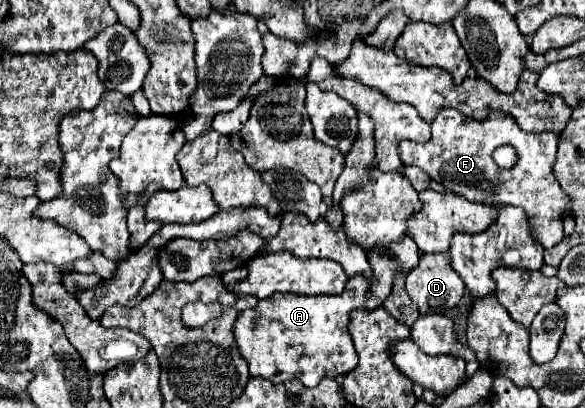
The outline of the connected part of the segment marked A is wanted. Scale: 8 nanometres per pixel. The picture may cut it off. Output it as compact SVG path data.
M410 237L390 245L388 251L368 251L368 261L374 267L374 279L352 277L342 295L292 295L274 293L266 301L258 301L256 309L246 309L234 323L234 339L238 351L246 359L252 377L262 377L274 383L298 379L306 387L314 387L322 377L336 377L356 367L358 355L348 330L350 307L378 307L390 295L394 273L410 271L418 263L420 251Z

